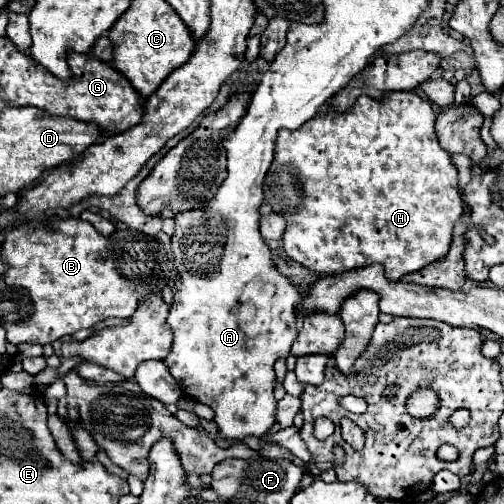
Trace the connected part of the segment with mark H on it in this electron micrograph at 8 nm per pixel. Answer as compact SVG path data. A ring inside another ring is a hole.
M393 91L385 95L383 101L375 101L367 95L361 95L361 99L357 99L349 111L329 113L325 117L317 115L297 131L281 129L275 141L275 159L263 183L263 195L265 195L265 201L273 207L273 211L283 213L287 219L287 229L283 233L283 249L289 259L301 263L303 267L309 267L315 273L327 273L327 275L341 275L365 265L381 263L387 271L387 279L399 281L403 275L419 271L421 267L427 267L429 263L443 259L447 255L451 245L451 235L453 235L453 223L461 219L461 215L465 215L465 201L461 197L457 175L459 173L451 159L451 153L445 153L445 149L439 145L437 131L435 131L435 113L431 109L431 103L427 99L421 99L413 91ZM289 191L293 191L295 197L289 199Z

